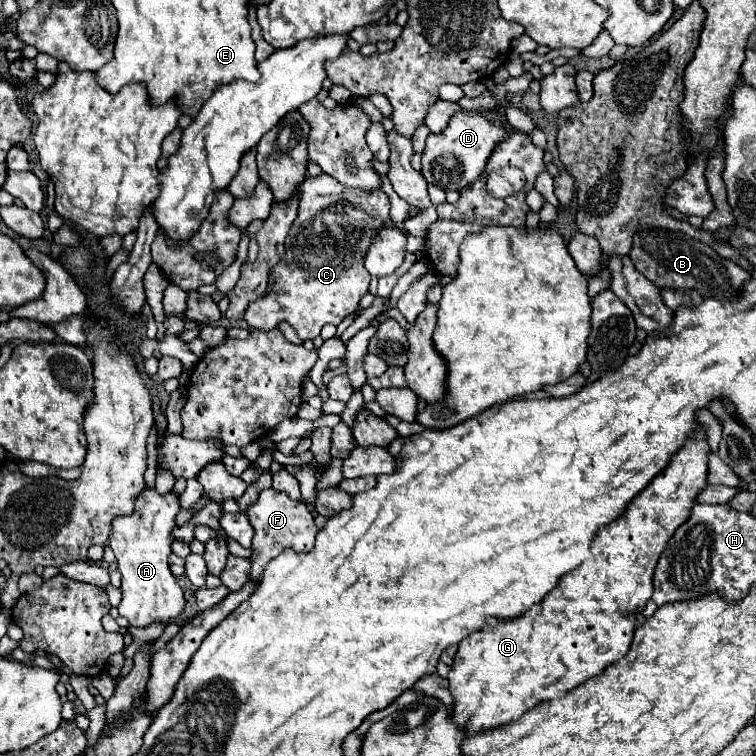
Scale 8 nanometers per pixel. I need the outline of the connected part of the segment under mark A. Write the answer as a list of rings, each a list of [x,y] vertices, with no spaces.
[[[145,487],[135,497],[135,511],[113,519],[109,545],[123,575],[123,599],[117,609],[119,615],[129,619],[131,627],[145,627],[153,621],[171,623],[185,607],[183,591],[167,563],[167,557],[171,555],[175,515],[179,509],[181,501],[175,491],[161,495],[155,487]]]

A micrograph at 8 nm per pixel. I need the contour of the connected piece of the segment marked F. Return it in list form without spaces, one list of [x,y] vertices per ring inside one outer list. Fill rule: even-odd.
[[[265,489],[257,503],[253,503],[247,509],[247,517],[255,529],[255,537],[253,537],[253,565],[249,575],[251,577],[259,577],[265,569],[265,565],[275,559],[281,551],[285,549],[295,549],[297,553],[313,547],[315,535],[317,535],[317,525],[313,521],[313,513],[309,511],[309,507],[303,501],[293,501],[289,499],[285,493],[277,493],[275,489]]]

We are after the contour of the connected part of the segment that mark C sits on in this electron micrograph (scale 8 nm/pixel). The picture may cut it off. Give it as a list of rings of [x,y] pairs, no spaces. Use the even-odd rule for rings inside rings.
[[[327,173],[307,177],[301,185],[299,215],[285,241],[285,255],[269,271],[267,291],[249,305],[243,319],[265,331],[275,329],[279,321],[287,321],[301,341],[315,339],[327,323],[339,325],[369,291],[371,277],[363,267],[363,259],[379,223],[387,221],[389,197],[381,189],[353,189]]]

